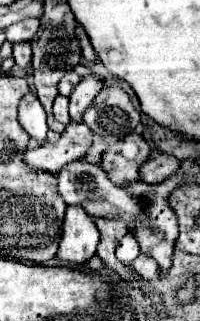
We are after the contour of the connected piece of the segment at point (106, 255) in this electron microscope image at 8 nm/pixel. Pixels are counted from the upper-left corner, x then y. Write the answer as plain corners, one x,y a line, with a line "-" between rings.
98,219
96,221
98,229
100,229
100,245
98,245
98,255
104,261
106,267
114,269
120,277
132,277
132,269
124,267
116,255
114,249
118,245
118,241
128,233
128,227
124,227
122,219

